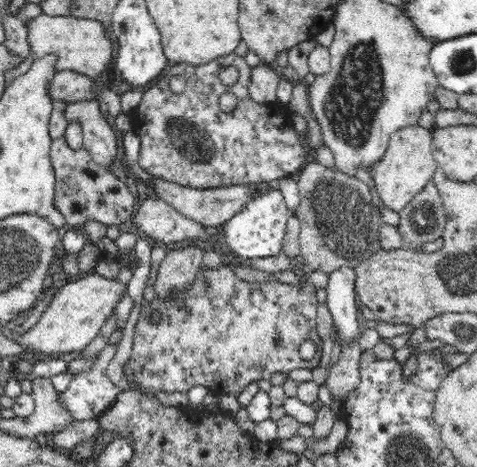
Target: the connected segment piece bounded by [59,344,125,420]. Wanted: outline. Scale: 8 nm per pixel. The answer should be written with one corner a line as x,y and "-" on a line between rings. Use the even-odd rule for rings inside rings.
106,345
92,366
74,375
67,389
59,394
59,399
75,420
96,419
124,390
124,385
114,385
106,375
116,350
116,345

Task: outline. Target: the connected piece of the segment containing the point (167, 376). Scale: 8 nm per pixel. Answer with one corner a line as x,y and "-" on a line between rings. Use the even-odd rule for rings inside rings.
202,264
194,278
192,284
188,284
184,290
180,290
178,294
170,294
166,299
160,299
157,295
151,300
151,302
144,302
143,313
137,320
137,326
134,330
133,336
133,352
128,358
127,364
123,367
123,379
127,380
129,383
134,383
135,387
133,390
138,390
142,395
146,397
157,398
158,393
173,393
173,392
187,392
193,386
204,386
207,388
210,396
222,394
231,394
236,398
244,390
245,386
248,386
250,382
258,380
269,379
274,373
288,374
296,368
309,368
315,369
318,367
318,362
320,362
320,356
322,354
322,339
318,337
317,330
317,310
318,310
318,300
316,299
316,289
307,281
303,287
293,286
286,283
280,283
277,280
274,282
266,281
263,283
248,282
237,277
235,274
235,265
221,264
217,269
209,268
-
180,297
182,302
178,302
176,305
175,300
-
306,340
312,340
315,345
315,354
310,360
302,358
300,355
300,345

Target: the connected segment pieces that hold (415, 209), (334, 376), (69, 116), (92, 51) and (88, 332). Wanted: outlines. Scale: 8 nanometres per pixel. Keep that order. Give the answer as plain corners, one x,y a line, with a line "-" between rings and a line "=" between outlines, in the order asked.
428,180
426,186
399,212
399,216
397,230
401,233
405,248
417,250
420,244
443,238
446,213
442,197
434,181
=
358,341
346,345
340,353
338,362
331,368
325,385
330,389
332,396
345,398
361,383
360,357
362,351
=
79,101
64,105
66,124
78,123
84,135
83,148
98,165
110,166
116,162
118,140
112,126
98,109
100,102
=
40,14
27,24
28,47
33,61
43,56
54,55
54,72
74,71
99,82
100,72
112,60
115,44
113,37
107,36
103,25
94,20
81,20
66,16
47,16
=
91,271
76,281
66,283
52,294
38,321
27,331
20,334
8,332
6,338
21,346
21,352
32,352
42,356
59,356
86,348
104,326
106,318
114,312
122,294
126,294
126,286
119,281
108,281

